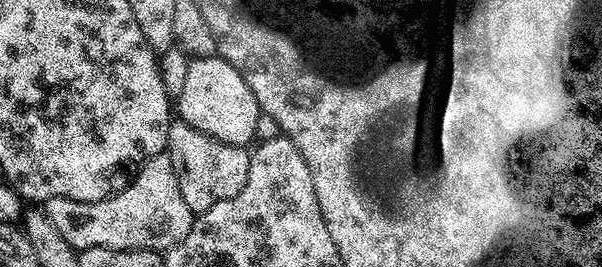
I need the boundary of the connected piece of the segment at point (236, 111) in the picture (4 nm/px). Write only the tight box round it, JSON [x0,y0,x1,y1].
[174,54,262,145]

